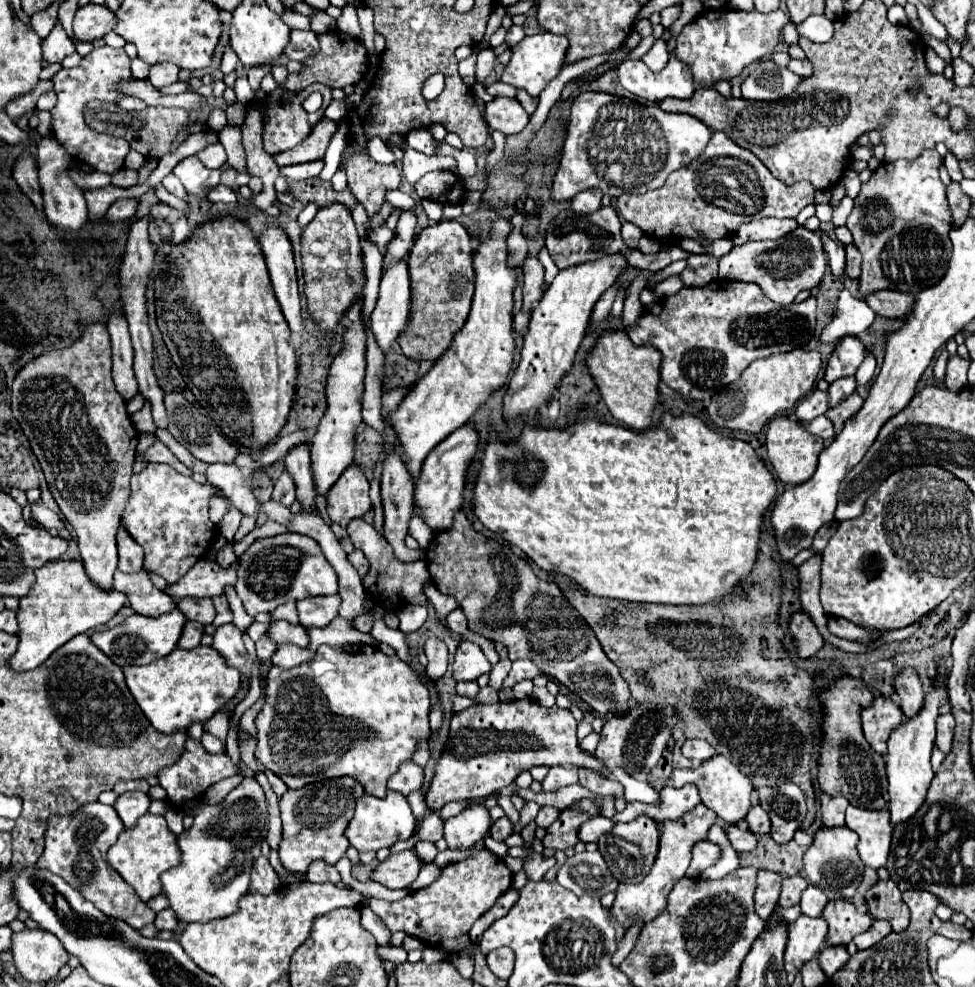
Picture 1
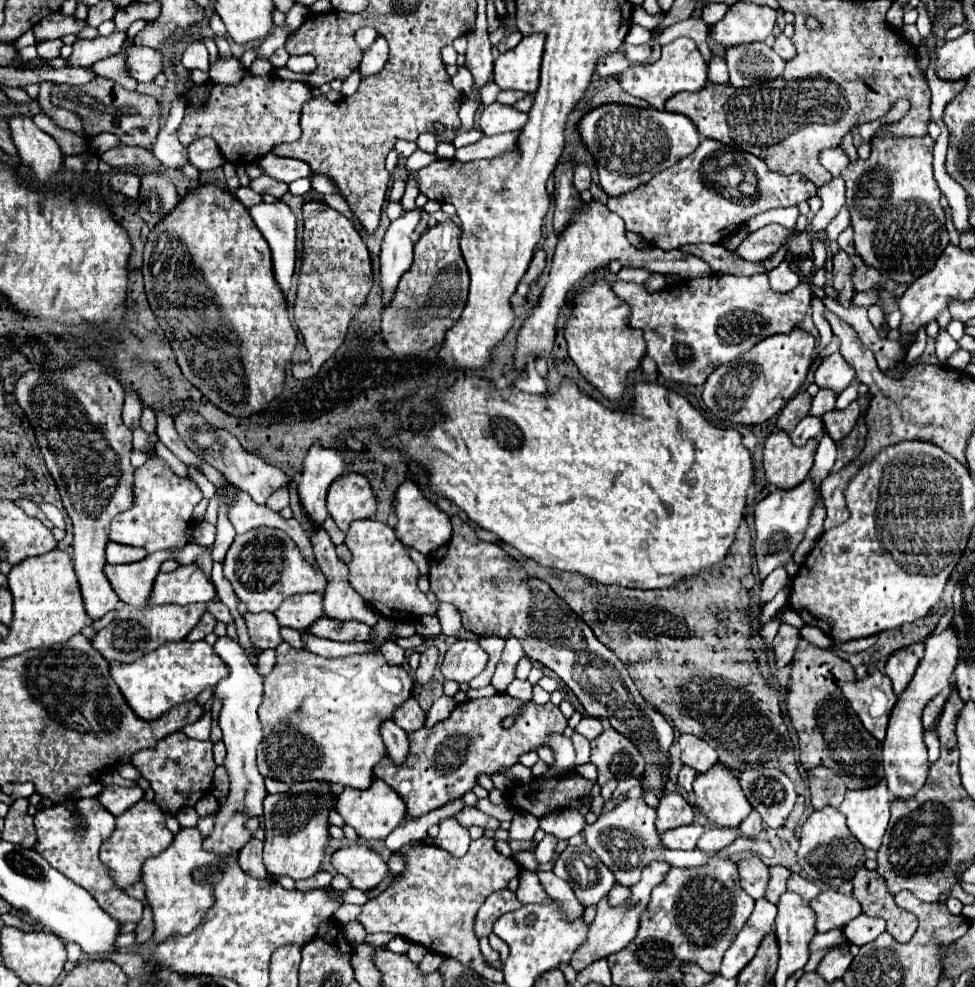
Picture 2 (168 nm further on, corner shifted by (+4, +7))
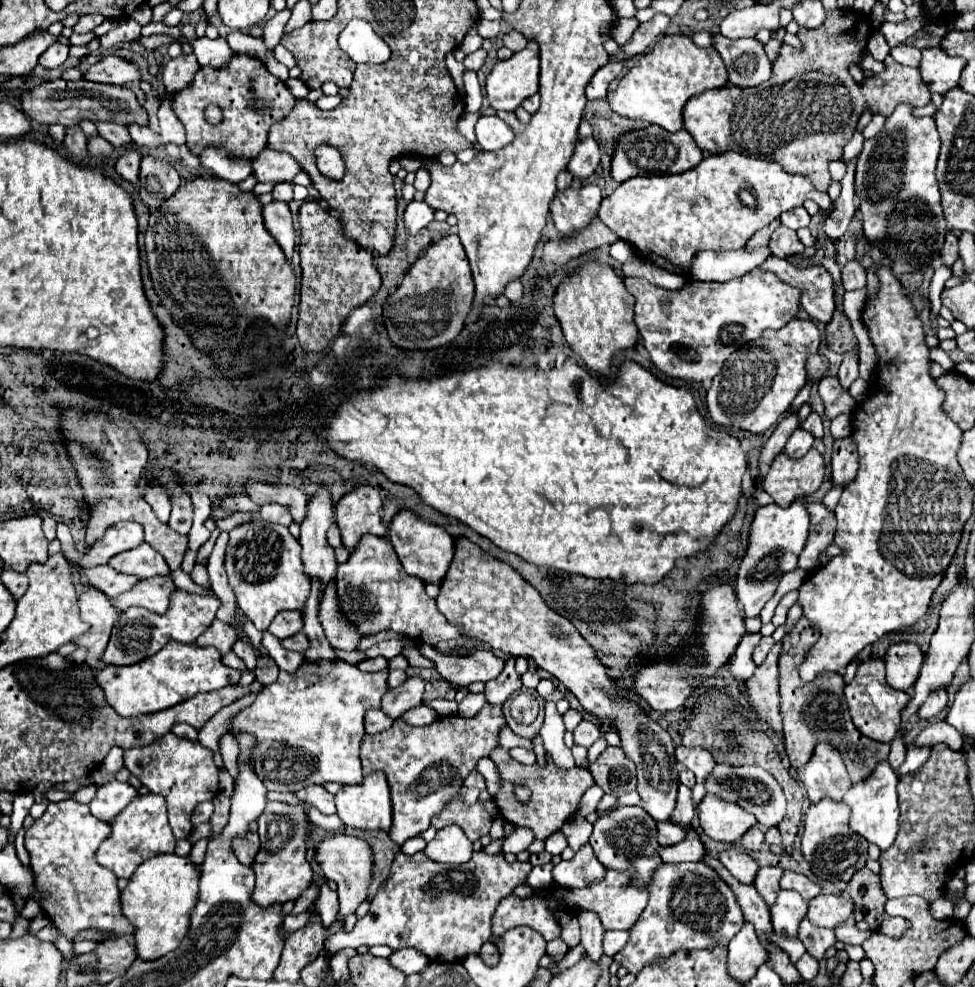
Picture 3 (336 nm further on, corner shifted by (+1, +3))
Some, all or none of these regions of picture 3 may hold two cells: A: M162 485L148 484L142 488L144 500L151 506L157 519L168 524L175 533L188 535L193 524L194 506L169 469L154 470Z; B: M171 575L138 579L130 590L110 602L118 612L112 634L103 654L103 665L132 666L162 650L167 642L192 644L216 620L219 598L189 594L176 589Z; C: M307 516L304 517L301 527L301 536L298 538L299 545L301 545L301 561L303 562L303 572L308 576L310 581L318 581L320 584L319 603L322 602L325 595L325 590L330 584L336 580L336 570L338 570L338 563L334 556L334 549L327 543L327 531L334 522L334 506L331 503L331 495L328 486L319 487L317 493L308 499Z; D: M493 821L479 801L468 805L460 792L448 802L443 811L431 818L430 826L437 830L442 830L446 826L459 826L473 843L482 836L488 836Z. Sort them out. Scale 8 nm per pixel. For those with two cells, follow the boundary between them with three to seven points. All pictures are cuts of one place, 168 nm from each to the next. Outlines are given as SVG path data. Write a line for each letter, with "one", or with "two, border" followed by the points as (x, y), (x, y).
A: two, border (162, 484), (171, 504), (168, 523)
B: two, border (176, 589), (169, 596), (169, 605), (164, 613), (139, 606), (128, 607), (118, 613)
C: one
D: one

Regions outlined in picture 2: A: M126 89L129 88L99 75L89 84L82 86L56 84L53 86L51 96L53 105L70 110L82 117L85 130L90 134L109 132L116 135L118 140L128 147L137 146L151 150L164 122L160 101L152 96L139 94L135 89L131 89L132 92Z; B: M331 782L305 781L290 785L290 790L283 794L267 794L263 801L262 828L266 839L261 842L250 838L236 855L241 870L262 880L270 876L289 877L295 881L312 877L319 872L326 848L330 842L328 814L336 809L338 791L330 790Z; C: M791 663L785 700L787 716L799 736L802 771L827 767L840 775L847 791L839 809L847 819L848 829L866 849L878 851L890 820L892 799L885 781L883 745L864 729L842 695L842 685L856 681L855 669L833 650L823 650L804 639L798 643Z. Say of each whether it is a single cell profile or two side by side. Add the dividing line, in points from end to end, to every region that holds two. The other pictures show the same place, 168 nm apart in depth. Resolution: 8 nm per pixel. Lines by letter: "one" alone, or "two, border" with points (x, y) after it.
A: one
B: two, border (263, 842), (262, 860), (265, 869), (270, 875)
C: two, border (884, 781), (880, 780), (875, 785), (847, 791)

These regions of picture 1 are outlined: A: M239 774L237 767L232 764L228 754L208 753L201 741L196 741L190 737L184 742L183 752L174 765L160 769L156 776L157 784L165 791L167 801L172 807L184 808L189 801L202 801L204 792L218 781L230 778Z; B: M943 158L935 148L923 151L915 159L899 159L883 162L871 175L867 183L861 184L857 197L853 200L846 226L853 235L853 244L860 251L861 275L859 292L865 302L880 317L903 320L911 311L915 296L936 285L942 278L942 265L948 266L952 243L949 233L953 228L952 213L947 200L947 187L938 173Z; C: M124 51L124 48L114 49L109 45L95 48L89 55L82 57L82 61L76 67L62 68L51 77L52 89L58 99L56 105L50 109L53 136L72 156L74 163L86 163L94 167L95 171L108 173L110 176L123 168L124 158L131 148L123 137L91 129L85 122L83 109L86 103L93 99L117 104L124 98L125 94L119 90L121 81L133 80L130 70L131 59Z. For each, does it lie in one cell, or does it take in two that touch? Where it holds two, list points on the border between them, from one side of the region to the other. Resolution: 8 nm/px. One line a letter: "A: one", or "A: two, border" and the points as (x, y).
A: one
B: two, border (914, 296), (904, 291), (882, 288), (874, 290), (864, 297)
C: one

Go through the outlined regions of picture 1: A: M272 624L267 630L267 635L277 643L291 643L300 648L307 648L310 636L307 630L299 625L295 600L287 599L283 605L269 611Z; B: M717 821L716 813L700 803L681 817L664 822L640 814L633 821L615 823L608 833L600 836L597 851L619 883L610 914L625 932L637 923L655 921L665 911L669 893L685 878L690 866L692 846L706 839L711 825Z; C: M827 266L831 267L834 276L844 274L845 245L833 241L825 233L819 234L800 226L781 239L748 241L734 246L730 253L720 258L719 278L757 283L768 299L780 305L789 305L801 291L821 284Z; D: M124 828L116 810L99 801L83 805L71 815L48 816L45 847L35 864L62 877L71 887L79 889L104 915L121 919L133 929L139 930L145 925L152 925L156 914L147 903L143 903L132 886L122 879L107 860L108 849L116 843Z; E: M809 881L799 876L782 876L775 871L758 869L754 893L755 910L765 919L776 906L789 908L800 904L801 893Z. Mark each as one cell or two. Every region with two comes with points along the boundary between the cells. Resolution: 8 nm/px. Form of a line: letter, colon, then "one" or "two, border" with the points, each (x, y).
A: two, border (272, 622), (282, 619), (298, 624)
B: two, border (661, 822), (655, 858), (648, 873), (639, 882), (619, 884)
C: two, border (821, 234), (822, 246), (828, 265)
D: one
E: two, border (783, 876), (780, 881), (777, 905)

